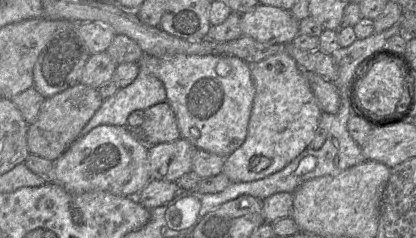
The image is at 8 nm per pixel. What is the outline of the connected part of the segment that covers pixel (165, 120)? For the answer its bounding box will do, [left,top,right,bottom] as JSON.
[141,101,180,146]

